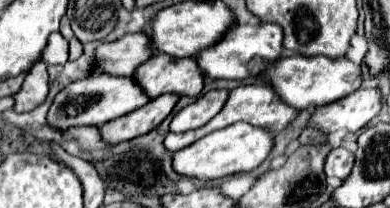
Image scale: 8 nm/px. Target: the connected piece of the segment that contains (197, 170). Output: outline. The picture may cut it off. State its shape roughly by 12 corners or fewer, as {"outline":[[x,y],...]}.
{"outline":[[245,122],[175,152],[179,174],[213,180],[257,168],[275,140]]}

